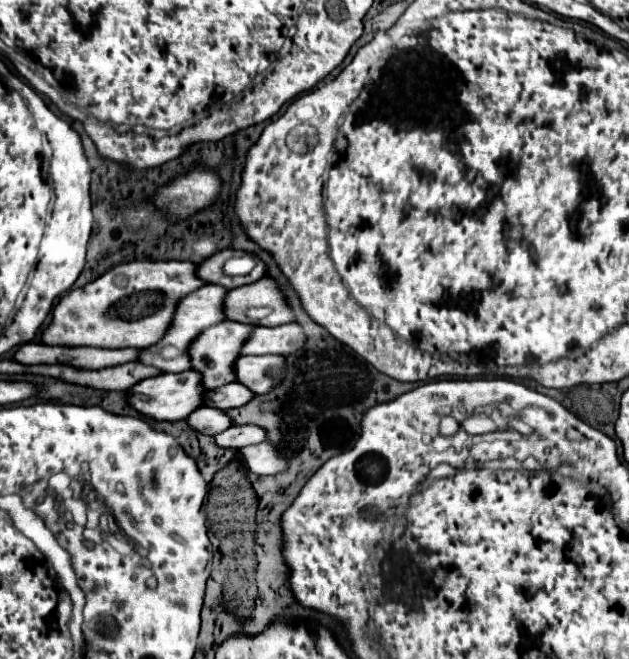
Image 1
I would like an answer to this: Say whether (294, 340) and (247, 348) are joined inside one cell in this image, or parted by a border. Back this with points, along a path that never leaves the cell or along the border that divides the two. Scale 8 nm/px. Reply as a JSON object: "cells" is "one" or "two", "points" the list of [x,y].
{"cells":"one","points":[[271,345]]}

